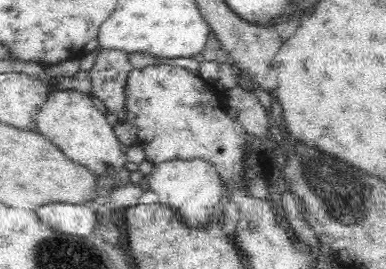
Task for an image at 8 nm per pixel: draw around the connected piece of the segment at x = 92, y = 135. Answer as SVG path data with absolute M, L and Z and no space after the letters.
M75 89L51 90L39 109L36 125L37 132L57 145L68 159L87 167L96 176L102 175L106 167L122 167L127 160L113 127L92 104L89 94Z

